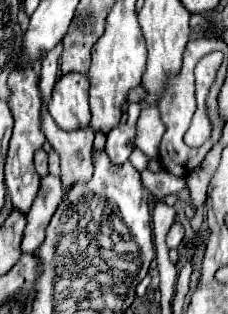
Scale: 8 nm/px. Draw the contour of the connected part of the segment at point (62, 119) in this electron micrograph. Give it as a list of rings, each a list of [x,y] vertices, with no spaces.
[[[70,72],[56,80],[50,98],[50,116],[64,130],[80,130],[88,126],[88,78],[84,74]]]

